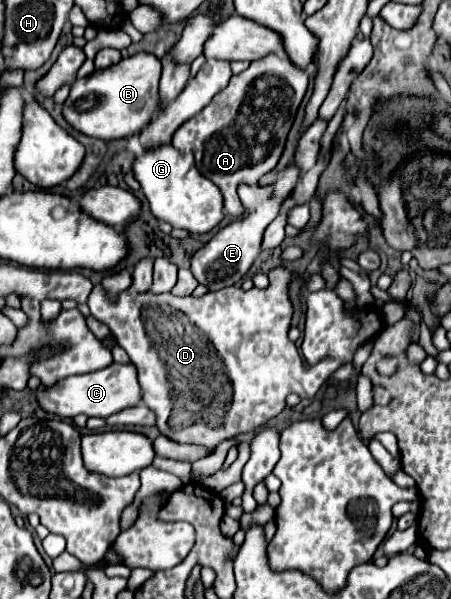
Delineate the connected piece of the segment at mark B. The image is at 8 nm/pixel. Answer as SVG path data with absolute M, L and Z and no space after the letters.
M141 51L107 69L93 71L85 79L77 79L63 103L63 115L75 129L89 137L113 141L137 135L149 125L153 115L161 111L159 77L161 61L153 53Z

